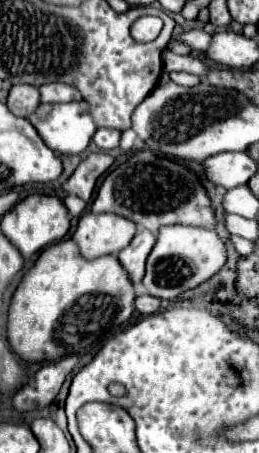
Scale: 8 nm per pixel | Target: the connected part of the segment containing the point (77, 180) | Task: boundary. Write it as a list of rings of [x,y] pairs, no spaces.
[[[92,153],[88,159],[84,159],[74,175],[62,185],[62,189],[70,195],[76,195],[84,201],[92,197],[92,191],[96,187],[96,179],[114,163],[114,159],[106,153]]]

